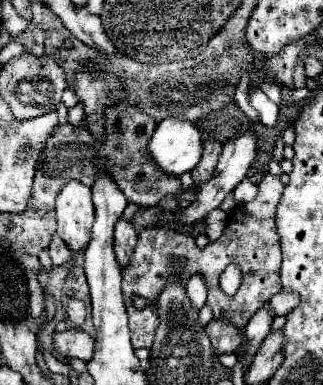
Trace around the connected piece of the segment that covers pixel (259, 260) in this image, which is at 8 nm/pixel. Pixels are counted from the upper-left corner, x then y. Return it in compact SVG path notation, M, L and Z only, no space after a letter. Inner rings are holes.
M267 173L263 181L259 183L259 193L253 201L245 203L243 207L235 209L231 215L231 221L227 223L223 237L219 243L209 243L205 249L199 249L193 243L193 237L185 237L183 233L177 231L167 231L167 229L143 229L139 233L139 241L133 253L133 261L129 267L123 269L123 297L127 305L127 315L129 315L129 329L131 329L131 343L135 349L145 347L151 349L155 329L157 329L157 315L155 307L143 307L137 309L133 305L133 297L143 297L149 301L157 299L157 293L165 287L165 277L169 277L169 265L173 259L183 261L185 273L181 273L181 281L189 281L193 273L201 273L207 281L209 287L209 297L207 305L213 309L213 317L221 317L243 329L251 315L267 303L275 293L281 291L281 279L279 279L279 267L281 267L281 245L279 245L279 235L275 229L275 211L281 201L285 185L281 183L279 177ZM237 263L243 267L243 285L237 291L237 295L227 297L219 289L219 275L225 271L227 265Z

